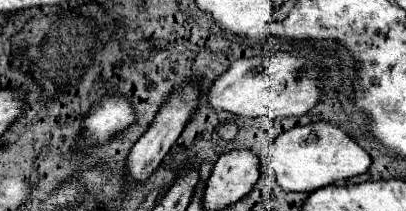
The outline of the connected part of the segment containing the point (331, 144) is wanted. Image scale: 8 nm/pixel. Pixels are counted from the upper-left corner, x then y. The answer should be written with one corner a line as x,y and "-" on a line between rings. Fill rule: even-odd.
332,121
308,123
304,127
284,131
276,139
274,153
270,157
272,175
284,191
316,191
336,181
366,173
370,165
372,157
342,127
334,125

